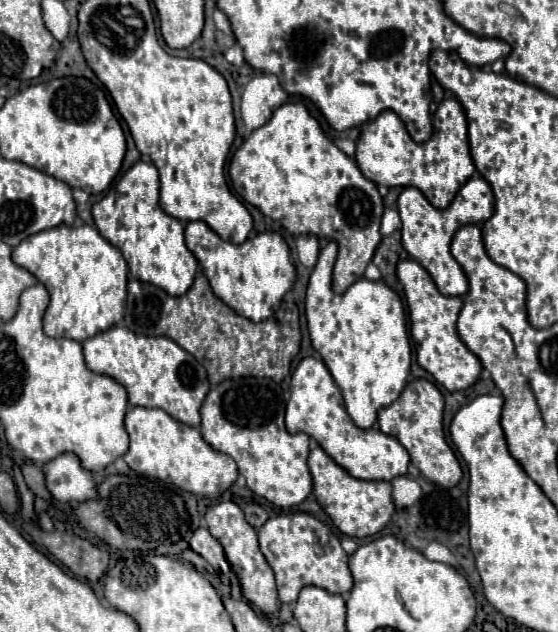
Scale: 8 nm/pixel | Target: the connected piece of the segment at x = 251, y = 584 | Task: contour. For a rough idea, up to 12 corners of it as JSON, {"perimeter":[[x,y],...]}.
{"perimeter":[[235,503],[207,509],[245,597],[263,613],[279,609],[275,575],[257,531]]}

